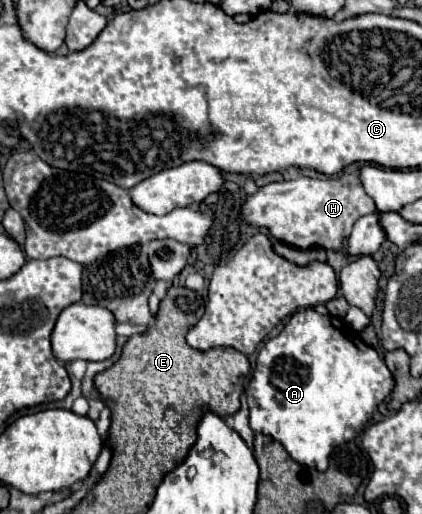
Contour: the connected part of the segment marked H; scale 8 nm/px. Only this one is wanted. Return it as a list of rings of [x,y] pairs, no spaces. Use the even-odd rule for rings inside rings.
[[[344,172],[342,176],[330,176],[328,180],[302,176],[298,180],[266,184],[256,194],[248,196],[242,206],[242,220],[268,228],[272,238],[300,250],[324,248],[340,252],[354,222],[372,210],[376,210],[376,206],[366,194],[360,176],[356,172]]]

